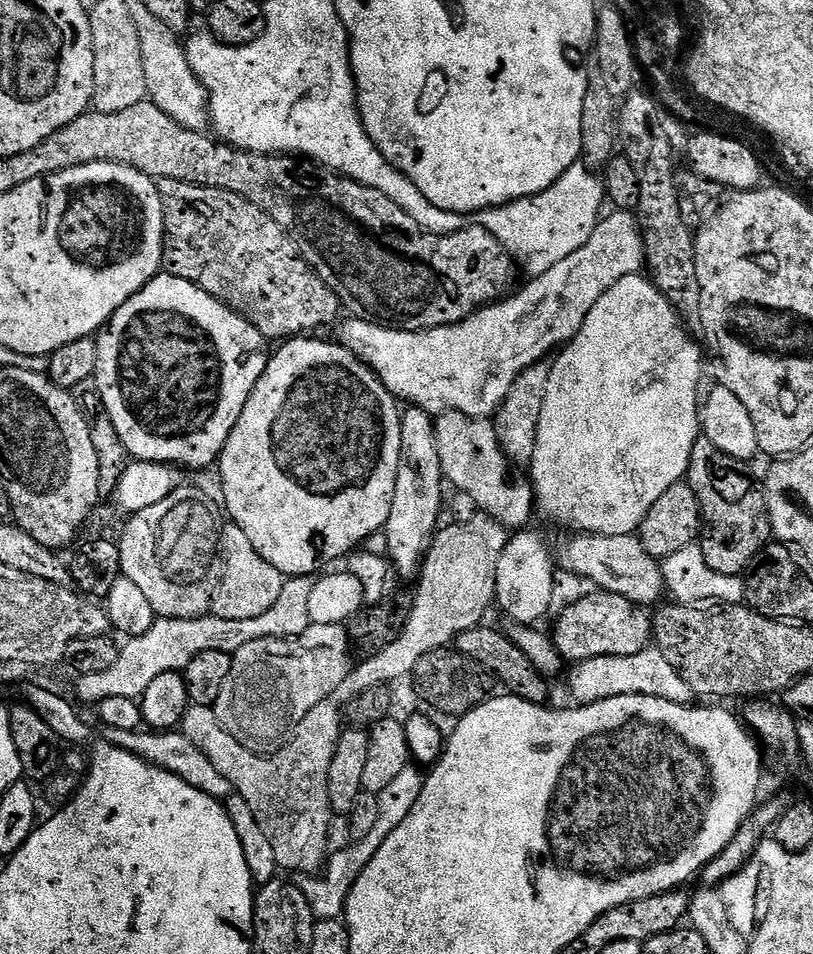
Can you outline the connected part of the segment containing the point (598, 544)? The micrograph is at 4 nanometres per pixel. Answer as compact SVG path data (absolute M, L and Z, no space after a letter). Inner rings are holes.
M572 534L569 537L560 548L560 556L558 552L558 564L563 571L586 578L589 585L595 586L599 591L622 594L622 598L630 598L630 602L641 606L656 606L665 599L664 569L657 557L651 556L641 546L639 535Z

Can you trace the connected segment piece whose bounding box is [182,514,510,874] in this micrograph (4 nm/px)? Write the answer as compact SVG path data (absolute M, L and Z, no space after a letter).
M479 514L470 522L461 524L449 523L449 528L441 527L437 531L428 555L418 573L420 585L414 588L415 596L412 607L404 621L404 629L399 632L395 640L373 652L364 661L357 663L348 676L334 690L334 694L327 700L318 702L302 722L294 729L294 735L283 746L271 754L261 754L246 750L235 738L230 738L227 730L222 730L222 722L218 722L215 707L207 708L192 704L184 711L182 731L186 738L194 744L210 760L211 765L232 783L232 791L240 796L254 810L254 818L258 818L258 826L262 826L262 834L270 838L270 846L274 849L277 869L284 868L288 874L316 874L323 869L329 855L328 831L332 828L332 803L328 793L328 775L330 762L334 762L334 750L338 746L338 738L342 731L342 706L355 698L360 692L370 688L391 685L391 680L399 676L411 677L420 658L425 658L431 652L447 649L455 641L458 634L471 628L479 628L485 623L484 615L488 607L493 607L496 598L496 575L498 562L502 558L504 548L510 539L509 529L499 524L492 516Z

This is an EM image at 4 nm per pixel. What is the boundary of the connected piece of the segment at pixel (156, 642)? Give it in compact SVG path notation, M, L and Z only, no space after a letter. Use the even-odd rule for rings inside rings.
M294 576L285 579L282 594L278 594L278 602L266 610L266 614L258 614L258 618L245 620L227 620L214 615L199 616L196 620L161 620L157 619L146 634L131 637L128 645L120 648L118 658L110 670L102 670L98 674L86 674L77 679L75 699L84 704L98 706L106 698L130 698L136 700L143 697L145 690L158 678L158 674L180 672L198 654L206 650L222 650L235 654L246 642L251 640L269 640L275 636L291 638L301 636L310 625L310 590L314 583L312 576Z

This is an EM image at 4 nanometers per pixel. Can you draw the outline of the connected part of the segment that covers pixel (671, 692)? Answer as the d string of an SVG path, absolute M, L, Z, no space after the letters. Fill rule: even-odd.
M649 646L638 654L622 656L595 656L579 661L572 676L572 696L577 705L602 702L606 698L620 696L657 696L670 702L691 705L694 693L689 684L666 662L665 656L655 646Z

